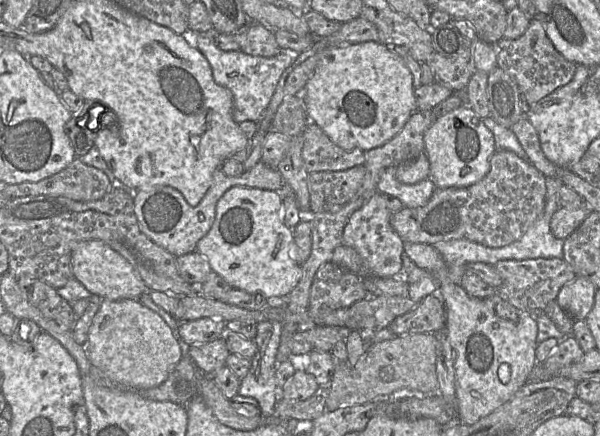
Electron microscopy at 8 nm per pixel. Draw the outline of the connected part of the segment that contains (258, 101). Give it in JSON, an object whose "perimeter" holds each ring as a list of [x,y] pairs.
{"perimeter":[[[187,30],[181,34],[190,46],[197,48],[208,60],[214,81],[228,88],[234,98],[233,119],[240,124],[245,121],[257,123],[267,109],[283,72],[295,61],[297,53],[293,50],[281,50],[273,57],[260,57],[242,51],[223,51],[215,43],[213,33],[197,33]]]}

